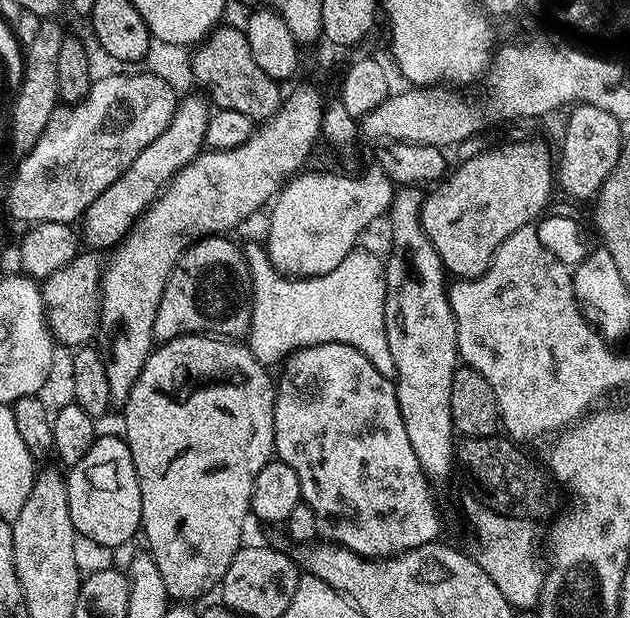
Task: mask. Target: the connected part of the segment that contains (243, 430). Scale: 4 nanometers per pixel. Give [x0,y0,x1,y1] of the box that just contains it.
[122,336,277,602]

